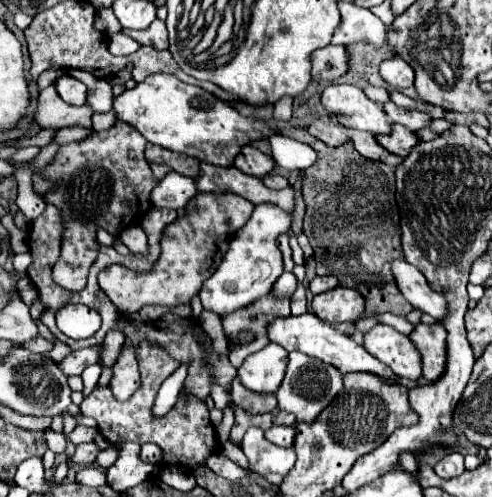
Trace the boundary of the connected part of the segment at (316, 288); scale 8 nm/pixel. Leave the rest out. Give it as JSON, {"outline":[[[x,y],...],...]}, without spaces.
{"outline":[[[317,275],[317,277],[309,283],[309,289],[311,289],[313,295],[317,295],[317,293],[325,293],[325,291],[337,287],[337,285],[339,285],[339,281],[335,279],[335,275],[325,275],[325,277],[319,277],[319,275]]]}

